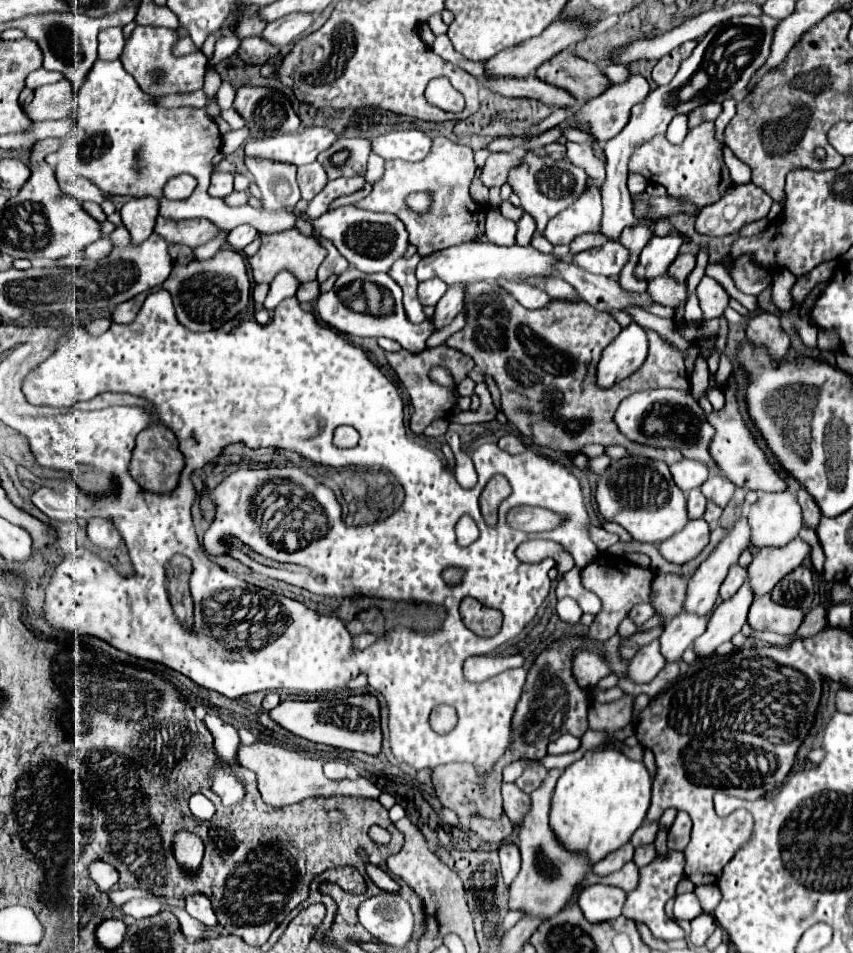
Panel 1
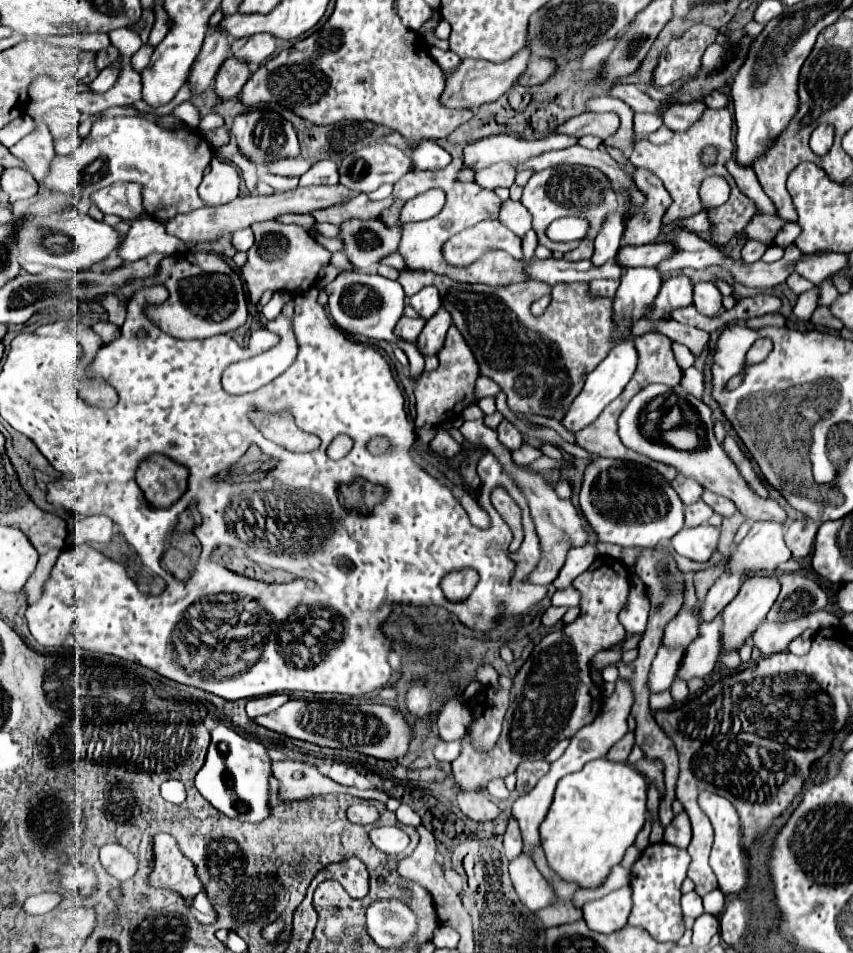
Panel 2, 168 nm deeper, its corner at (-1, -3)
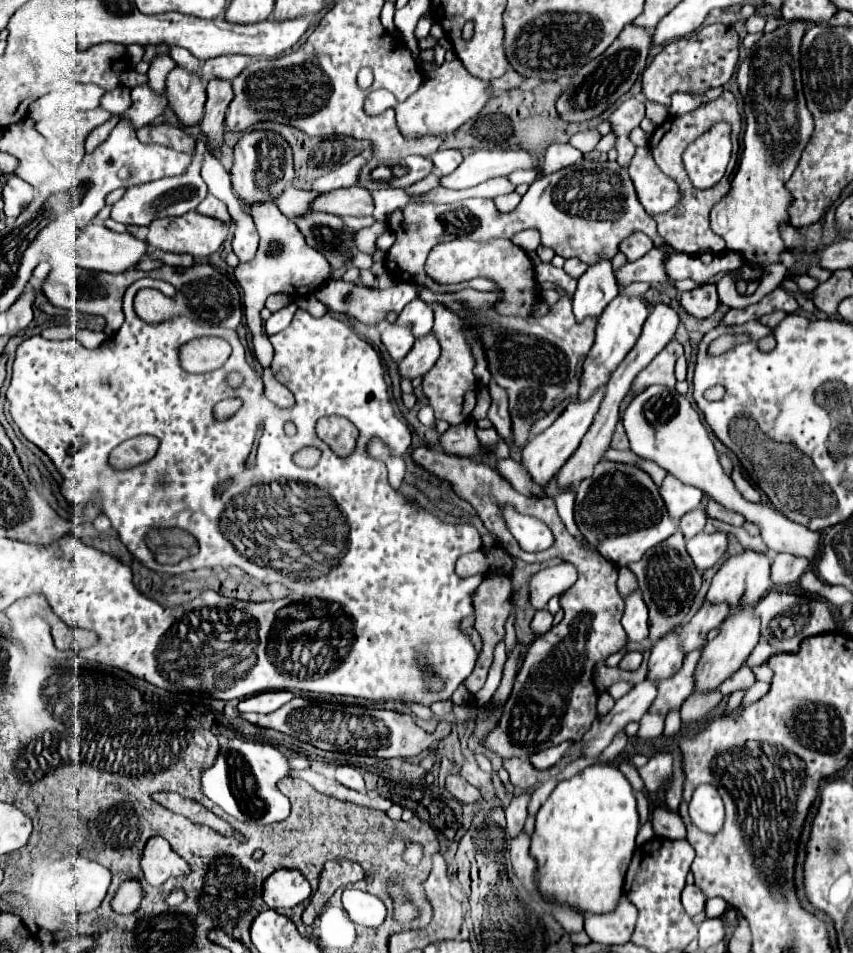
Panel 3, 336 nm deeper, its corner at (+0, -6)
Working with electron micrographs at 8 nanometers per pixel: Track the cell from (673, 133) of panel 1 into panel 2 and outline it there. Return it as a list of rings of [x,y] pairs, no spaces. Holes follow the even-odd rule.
[[[661,126],[659,130],[651,132],[647,138],[649,138],[649,142],[653,142],[653,144],[663,144],[663,142],[671,140],[671,134],[673,134],[673,130],[669,130],[667,126]]]

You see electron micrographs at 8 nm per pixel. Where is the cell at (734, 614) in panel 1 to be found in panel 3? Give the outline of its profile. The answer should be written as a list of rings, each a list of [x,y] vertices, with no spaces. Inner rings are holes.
[[[700,649],[690,651],[684,657],[682,669],[658,685],[658,697],[650,707],[652,711],[660,711],[666,715],[670,709],[680,709],[684,699],[694,691],[694,667],[698,659],[700,659]]]

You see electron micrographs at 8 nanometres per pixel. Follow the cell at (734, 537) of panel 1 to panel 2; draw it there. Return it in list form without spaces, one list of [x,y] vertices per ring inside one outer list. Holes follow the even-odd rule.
[[[699,602],[699,606],[695,608],[695,612],[683,608],[683,612],[681,612],[675,620],[671,620],[671,622],[667,624],[661,644],[667,646],[667,648],[685,650],[685,648],[695,640],[695,636],[699,634],[699,622],[701,622],[699,608],[701,608],[701,602]]]

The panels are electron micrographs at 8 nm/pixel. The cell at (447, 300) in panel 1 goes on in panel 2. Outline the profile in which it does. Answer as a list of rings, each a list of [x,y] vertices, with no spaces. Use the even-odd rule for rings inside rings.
[[[439,310],[431,320],[427,320],[423,332],[417,338],[417,348],[423,356],[437,356],[437,352],[443,348],[445,336],[449,326],[453,324],[447,310]]]

